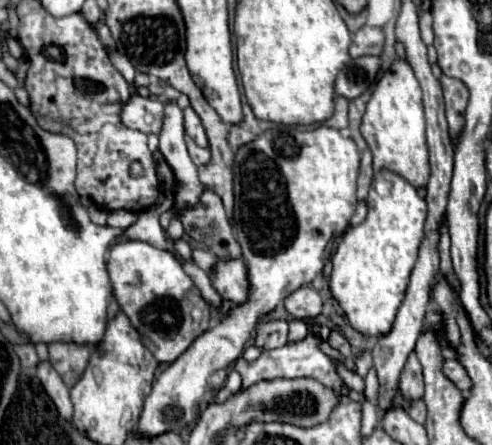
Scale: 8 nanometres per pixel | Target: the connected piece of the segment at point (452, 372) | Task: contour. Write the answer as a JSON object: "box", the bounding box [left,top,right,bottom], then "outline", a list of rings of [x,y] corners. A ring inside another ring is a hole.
{"box":[444,359,472,397],"outline":[[[448,359],[444,361],[444,373],[446,377],[468,397],[470,395],[470,389],[472,389],[472,381],[464,369],[464,365],[458,361],[458,359]]]}

